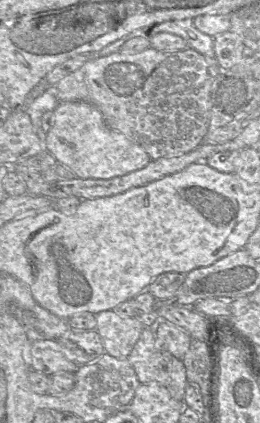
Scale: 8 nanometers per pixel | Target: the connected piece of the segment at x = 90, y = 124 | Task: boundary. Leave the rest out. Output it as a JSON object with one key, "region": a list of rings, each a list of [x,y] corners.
{"region":[[[83,101],[60,102],[54,109],[54,125],[46,133],[44,149],[51,153],[58,163],[68,167],[81,179],[110,179],[144,168],[150,161],[147,152],[124,134],[112,129],[106,123],[101,111]]]}

